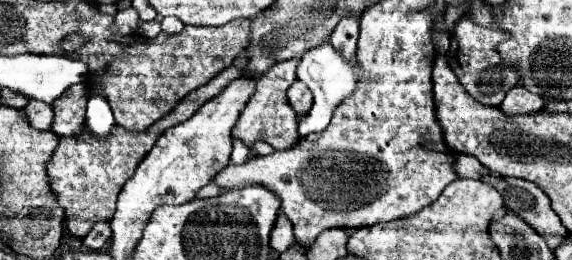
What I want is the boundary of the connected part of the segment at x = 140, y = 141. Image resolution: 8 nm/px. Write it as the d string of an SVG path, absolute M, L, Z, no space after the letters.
M235 65L227 67L217 77L213 77L207 85L189 93L181 103L177 103L177 107L169 115L159 119L147 131L127 131L127 129L115 125L105 143L101 143L101 141L89 143L87 131L81 133L81 139L61 137L57 149L53 151L47 171L49 171L49 179L51 179L51 191L55 191L61 207L65 209L69 233L77 235L77 237L85 237L97 221L111 221L111 217L115 215L117 197L119 197L125 181L135 173L137 165L147 155L147 151L153 147L157 137L161 133L165 133L165 129L189 119L205 101L215 97L219 91L223 91L237 77L241 77L241 71L237 71Z

